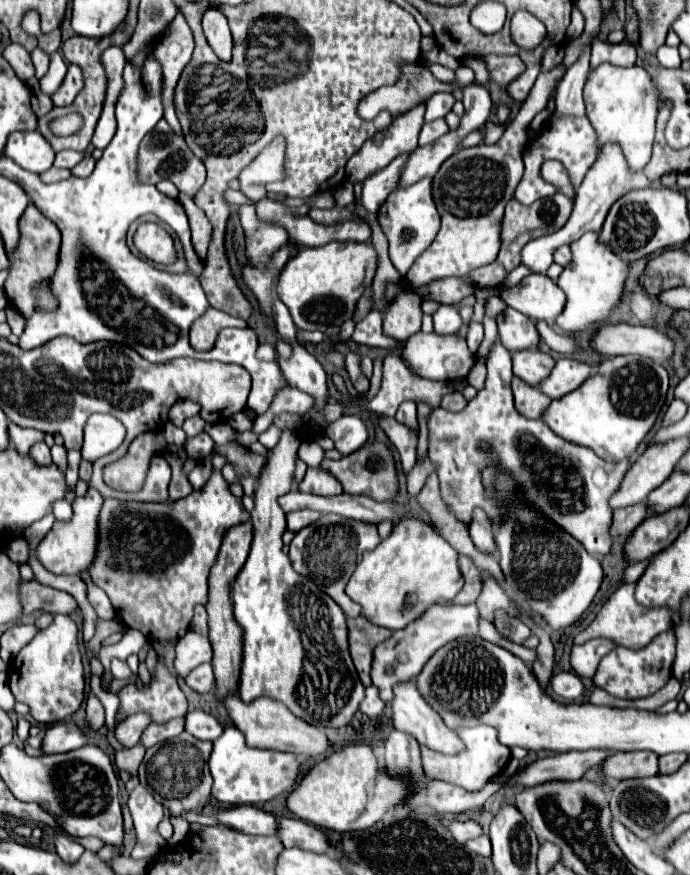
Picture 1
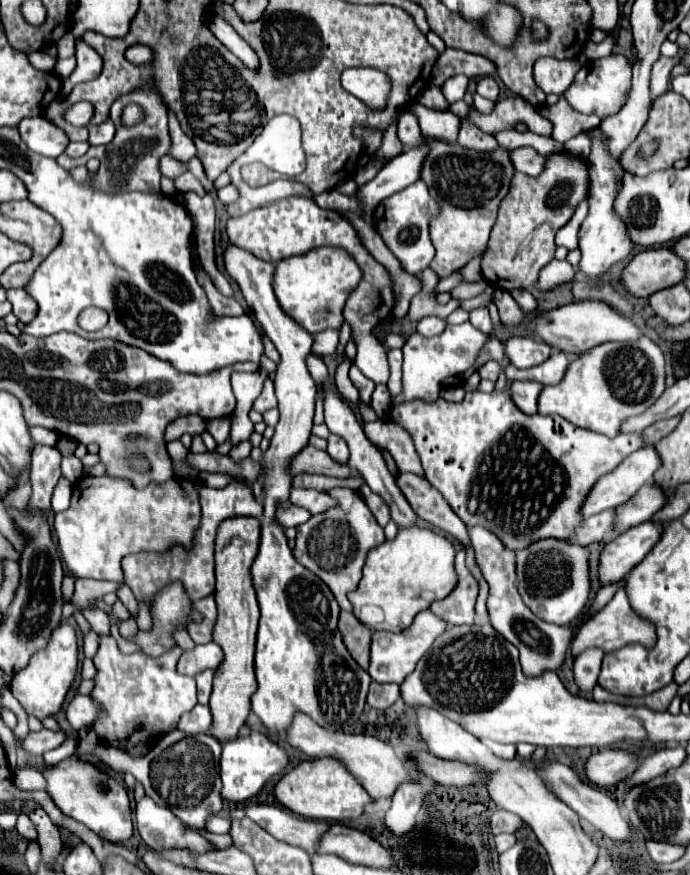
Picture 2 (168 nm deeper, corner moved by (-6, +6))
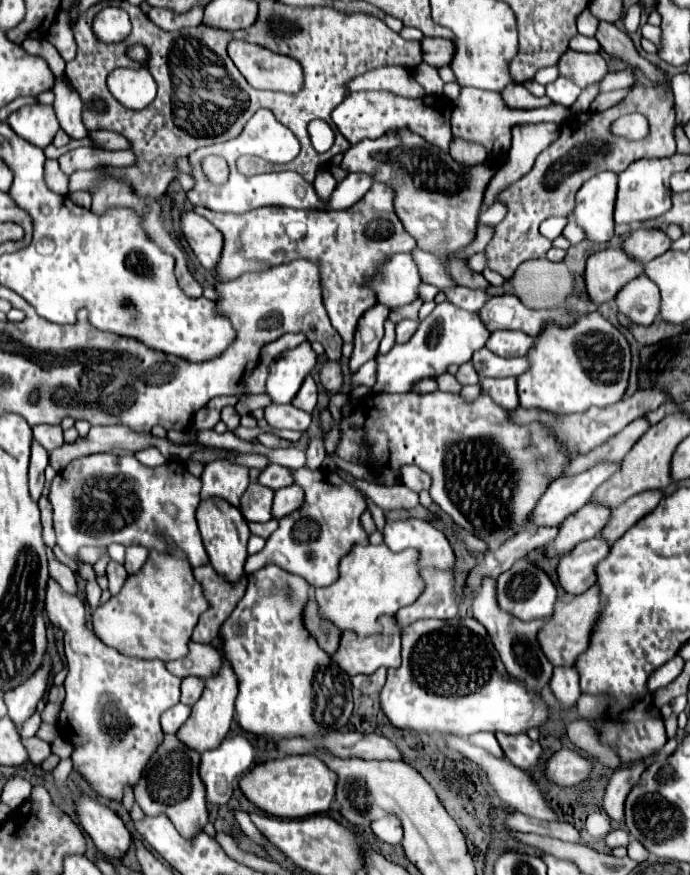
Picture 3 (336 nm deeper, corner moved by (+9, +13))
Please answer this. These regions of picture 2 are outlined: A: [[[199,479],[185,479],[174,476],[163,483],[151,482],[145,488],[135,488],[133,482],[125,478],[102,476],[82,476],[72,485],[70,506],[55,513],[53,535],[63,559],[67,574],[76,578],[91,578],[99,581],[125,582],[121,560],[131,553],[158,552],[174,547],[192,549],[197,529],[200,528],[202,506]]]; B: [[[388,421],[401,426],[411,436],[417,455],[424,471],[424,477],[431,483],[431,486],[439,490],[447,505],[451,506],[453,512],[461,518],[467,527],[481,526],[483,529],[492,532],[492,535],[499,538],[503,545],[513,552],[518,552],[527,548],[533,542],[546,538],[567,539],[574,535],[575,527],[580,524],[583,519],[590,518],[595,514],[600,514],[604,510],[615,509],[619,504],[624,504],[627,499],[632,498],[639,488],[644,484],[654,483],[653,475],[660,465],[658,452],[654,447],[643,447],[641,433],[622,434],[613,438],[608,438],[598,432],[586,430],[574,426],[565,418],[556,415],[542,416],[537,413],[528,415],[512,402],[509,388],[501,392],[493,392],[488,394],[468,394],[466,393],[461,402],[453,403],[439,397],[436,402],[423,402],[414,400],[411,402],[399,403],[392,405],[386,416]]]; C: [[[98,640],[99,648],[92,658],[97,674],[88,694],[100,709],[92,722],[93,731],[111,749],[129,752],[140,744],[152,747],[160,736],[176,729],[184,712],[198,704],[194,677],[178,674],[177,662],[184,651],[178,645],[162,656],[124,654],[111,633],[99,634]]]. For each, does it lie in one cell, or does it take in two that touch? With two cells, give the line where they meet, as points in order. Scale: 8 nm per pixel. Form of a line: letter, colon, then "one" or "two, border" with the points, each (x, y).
A: one
B: two, border (642, 447), (629, 453), (592, 484), (579, 506), (579, 514), (583, 518)
C: one

